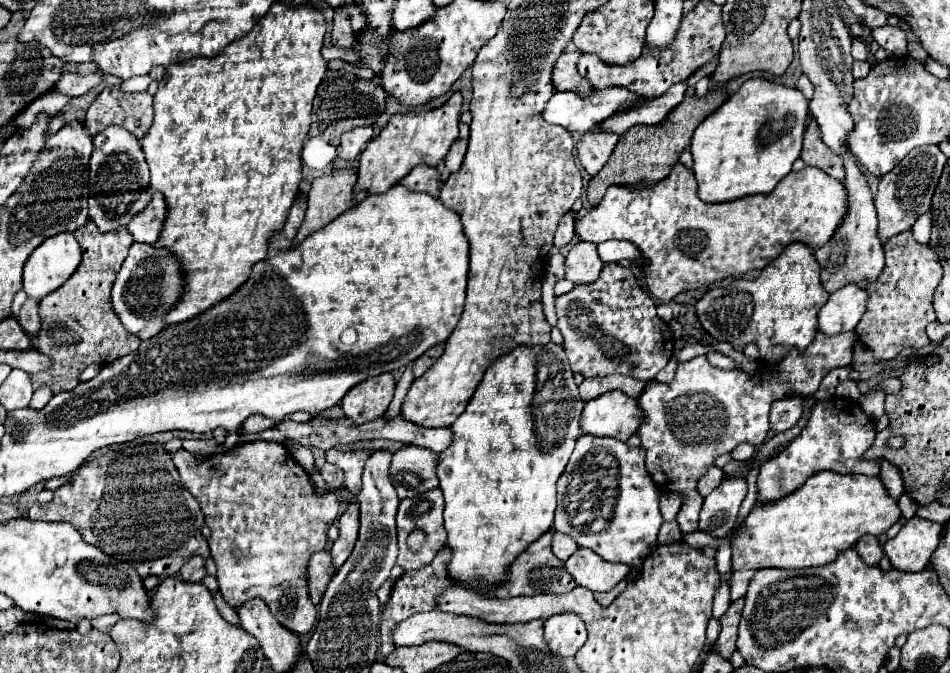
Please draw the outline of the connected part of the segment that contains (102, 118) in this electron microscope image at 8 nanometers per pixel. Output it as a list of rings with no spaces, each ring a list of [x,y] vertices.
[[[119,85],[103,89],[91,103],[85,125],[89,135],[97,135],[107,125],[125,125],[139,139],[153,121],[153,95],[147,91],[125,93]]]

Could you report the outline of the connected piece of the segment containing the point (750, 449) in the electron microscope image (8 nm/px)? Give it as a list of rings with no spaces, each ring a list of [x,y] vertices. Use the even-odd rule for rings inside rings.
[[[741,443],[741,445],[737,445],[737,449],[731,451],[731,457],[733,457],[733,460],[738,461],[749,461],[754,455],[755,447],[749,445],[749,443]]]

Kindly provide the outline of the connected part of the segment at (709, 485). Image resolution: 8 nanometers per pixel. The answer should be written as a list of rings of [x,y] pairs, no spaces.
[[[711,467],[711,469],[701,477],[701,481],[699,481],[699,485],[697,485],[699,493],[701,493],[703,497],[707,497],[707,495],[723,481],[723,477],[725,477],[725,473],[723,473],[719,467]]]

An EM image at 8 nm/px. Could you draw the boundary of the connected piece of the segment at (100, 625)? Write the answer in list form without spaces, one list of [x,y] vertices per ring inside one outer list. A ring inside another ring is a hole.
[[[115,613],[113,615],[105,615],[105,617],[97,617],[97,619],[93,619],[91,623],[93,623],[93,629],[97,629],[97,631],[101,631],[101,633],[107,633],[117,621],[119,621],[121,617],[117,617]]]

